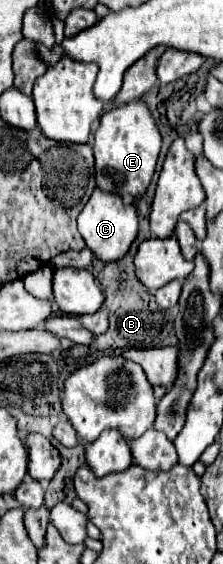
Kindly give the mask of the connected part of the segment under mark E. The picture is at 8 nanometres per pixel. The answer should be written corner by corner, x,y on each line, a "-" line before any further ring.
142,99
114,107
102,115
100,127
94,133
94,157
96,157
96,185
104,191
118,193
122,197
138,197
148,189
156,171
162,137
158,125

